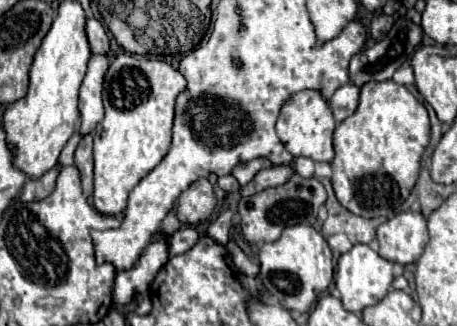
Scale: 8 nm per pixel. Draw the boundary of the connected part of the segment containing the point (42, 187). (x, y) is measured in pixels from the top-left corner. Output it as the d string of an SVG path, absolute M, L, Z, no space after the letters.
M60 166L48 170L46 174L42 174L36 180L28 180L28 184L24 184L24 190L20 194L20 202L34 202L34 200L46 198L54 190L58 172L60 172Z

